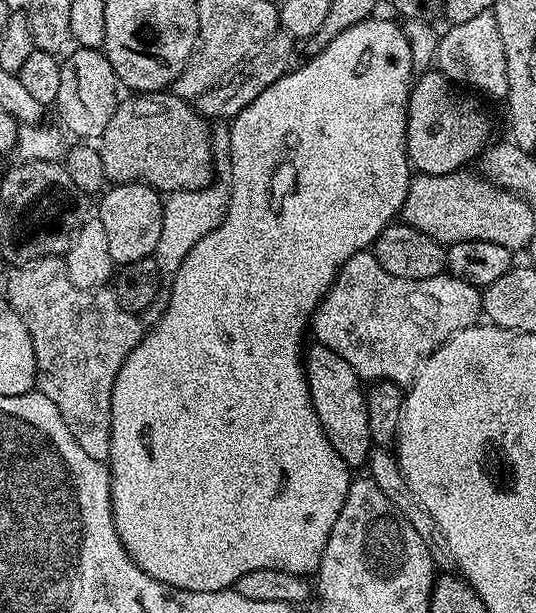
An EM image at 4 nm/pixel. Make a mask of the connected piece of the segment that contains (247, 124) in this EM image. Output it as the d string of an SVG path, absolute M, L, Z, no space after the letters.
M365 17L358 22L342 26L340 28L342 31L318 55L311 56L302 67L295 68L296 66L294 66L292 69L286 70L285 74L279 77L279 81L267 85L267 89L263 89L263 93L259 93L259 97L255 97L255 101L251 101L251 105L244 107L231 120L230 127L233 128L229 131L229 167L233 170L233 179L231 178L229 208L225 214L225 219L215 229L211 229L211 233L207 233L207 237L200 239L195 244L195 249L191 249L191 253L187 253L187 257L183 257L179 269L172 272L173 288L169 292L167 291L169 304L163 313L163 317L159 317L159 321L152 324L142 334L139 345L135 345L135 349L131 349L127 361L123 361L123 369L119 369L119 377L115 377L115 389L111 393L111 453L107 460L111 505L113 506L113 524L119 533L121 544L125 546L132 559L137 562L139 569L143 569L148 575L155 577L155 581L163 581L175 589L198 591L199 593L224 591L236 585L239 577L243 577L243 573L247 573L251 569L279 569L283 573L291 573L292 575L312 576L316 572L317 566L321 563L323 549L327 545L327 537L331 537L331 529L339 517L339 509L343 509L343 501L347 501L347 489L351 482L351 468L345 464L343 457L339 457L339 453L335 453L335 445L331 445L331 441L327 441L327 433L323 433L323 425L315 413L311 393L307 385L303 352L307 347L305 335L307 339L313 312L320 305L321 298L332 289L333 282L337 279L338 273L341 272L341 266L351 257L355 257L355 253L370 250L373 242L379 237L379 233L383 233L383 229L387 229L389 224L398 218L403 201L407 197L407 189L411 178L411 164L409 155L405 151L405 130L407 129L407 113L409 112L409 93L412 91L415 82L413 47L409 44L409 39L405 36L405 31L399 24L392 23L389 19L369 18Z

